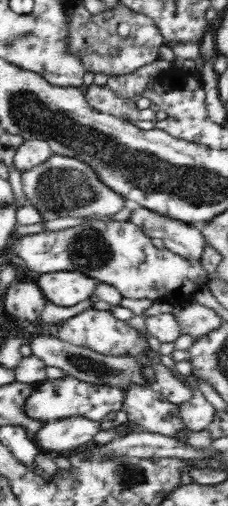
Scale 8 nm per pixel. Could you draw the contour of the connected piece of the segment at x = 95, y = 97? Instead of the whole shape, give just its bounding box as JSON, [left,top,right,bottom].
[83,86,155,122]

